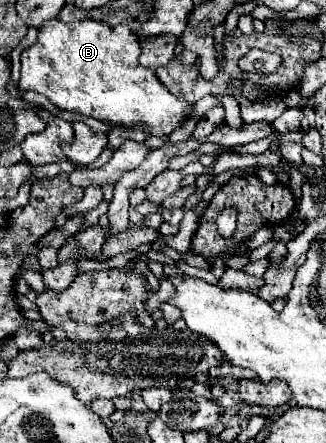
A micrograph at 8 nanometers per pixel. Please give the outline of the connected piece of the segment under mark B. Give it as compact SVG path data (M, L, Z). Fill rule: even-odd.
M46 20L38 28L38 40L36 44L28 46L22 52L22 72L18 80L20 90L32 90L48 96L58 108L70 110L76 114L92 116L96 120L102 120L110 126L126 126L126 128L140 128L150 134L162 136L172 134L184 120L186 114L194 110L192 104L178 100L172 96L162 82L156 78L156 74L138 62L140 44L130 34L130 28L120 26L108 26L96 20L80 20L80 22L62 22L62 20Z

